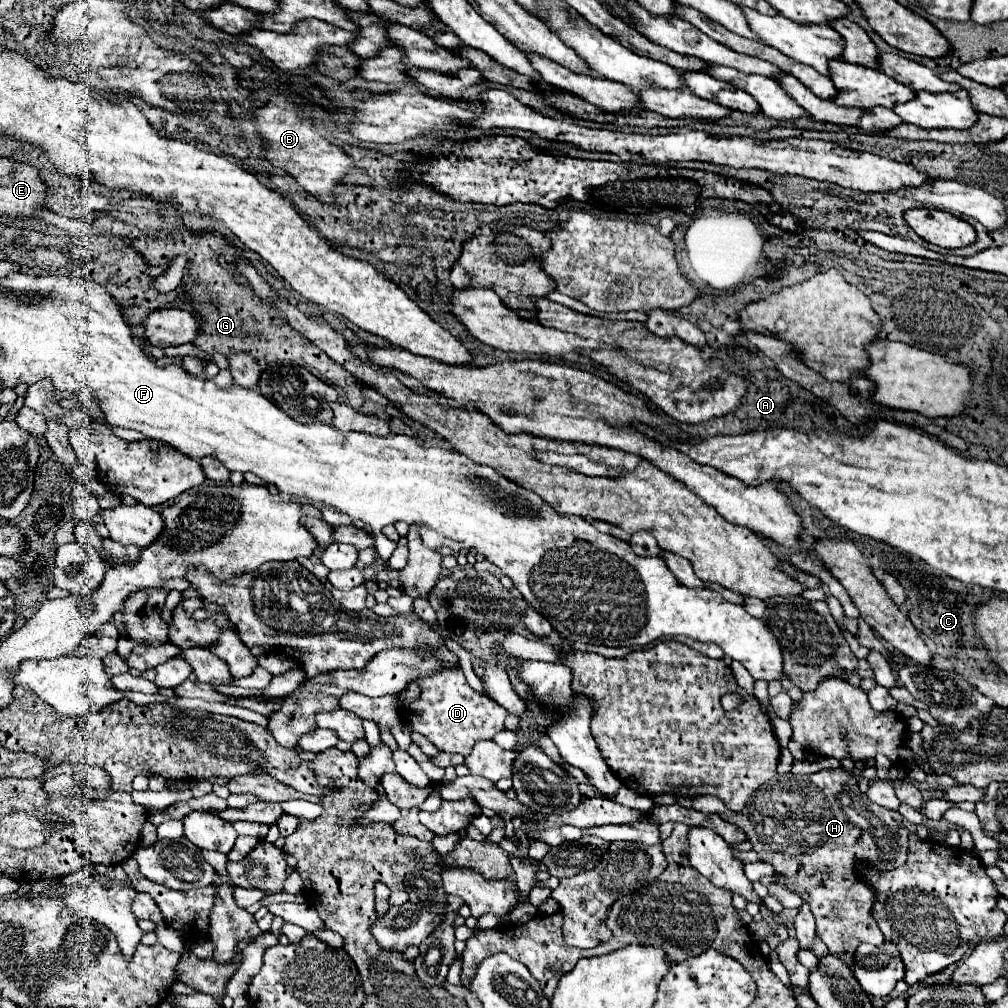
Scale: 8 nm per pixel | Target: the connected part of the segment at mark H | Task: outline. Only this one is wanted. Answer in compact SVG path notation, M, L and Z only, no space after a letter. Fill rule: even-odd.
M837 768L837 770L819 770L815 774L795 776L789 780L783 780L777 776L777 782L773 778L771 782L759 786L751 794L747 806L741 812L731 812L715 796L693 798L693 808L703 814L723 816L723 820L747 832L747 840L753 844L753 850L759 854L759 860L771 864L775 874L781 874L785 878L785 882L779 882L779 884L783 884L787 890L807 900L817 920L817 936L827 944L831 954L847 962L849 968L853 968L853 954L859 944L870 943L880 946L885 942L873 918L875 890L867 884L867 880L859 872L859 866L869 864L871 868L885 872L889 868L899 868L901 864L905 864L907 862L907 836L917 832L917 826L907 822L899 812L887 810L887 808L881 808L869 802L867 796L859 790L857 778L851 772Z

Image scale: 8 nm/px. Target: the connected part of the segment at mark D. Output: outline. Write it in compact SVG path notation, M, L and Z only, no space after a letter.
M457 670L447 672L435 672L431 676L423 676L415 680L421 694L417 702L411 702L401 712L403 724L409 728L409 732L423 734L431 744L435 744L437 750L469 756L471 748L479 740L491 740L497 732L505 730L505 714L507 710L499 706L495 700L491 700L485 694L475 692L467 680L465 674Z

